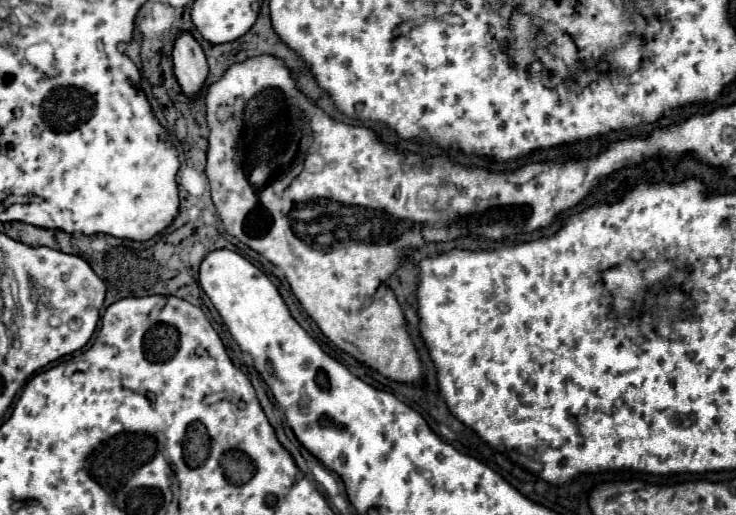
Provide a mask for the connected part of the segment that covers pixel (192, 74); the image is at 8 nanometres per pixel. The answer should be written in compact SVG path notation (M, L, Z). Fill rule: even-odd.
M181 33L173 47L173 67L175 77L185 93L185 97L195 99L207 81L209 67L201 45L189 33Z

